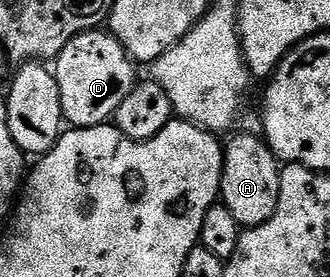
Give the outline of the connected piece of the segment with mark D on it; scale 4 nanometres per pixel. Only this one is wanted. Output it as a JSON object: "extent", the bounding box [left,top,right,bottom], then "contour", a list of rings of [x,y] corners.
{"extent":[55,27,139,129],"contour":[[[94,27],[88,33],[75,35],[63,47],[63,51],[55,58],[55,76],[59,87],[59,103],[62,118],[74,129],[86,129],[92,125],[106,124],[112,118],[114,111],[123,103],[123,95],[131,91],[131,87],[139,80],[138,66],[125,53],[125,48],[113,38],[113,34]]]}

